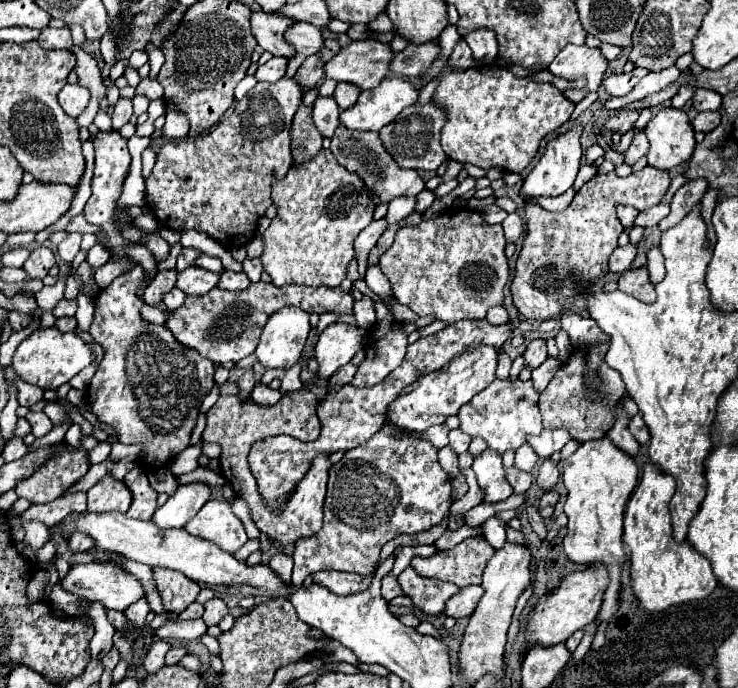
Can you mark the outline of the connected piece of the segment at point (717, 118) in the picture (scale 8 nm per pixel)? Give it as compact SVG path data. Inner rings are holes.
M699 112L695 120L691 120L693 130L697 132L711 132L713 128L717 128L721 122L721 114L719 112Z

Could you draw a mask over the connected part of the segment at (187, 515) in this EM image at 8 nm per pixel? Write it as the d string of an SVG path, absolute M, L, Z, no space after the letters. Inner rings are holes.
M191 482L185 486L179 486L169 500L157 508L153 514L153 522L159 526L177 526L183 528L197 510L209 500L211 488L205 482Z

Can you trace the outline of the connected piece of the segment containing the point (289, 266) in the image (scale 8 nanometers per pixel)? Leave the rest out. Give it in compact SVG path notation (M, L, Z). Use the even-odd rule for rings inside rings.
M327 150L319 152L319 158L315 162L301 166L299 170L291 168L285 178L273 182L273 192L271 192L273 204L277 206L277 216L273 218L271 226L263 232L265 238L265 254L261 256L265 272L273 278L275 286L285 286L285 284L307 284L307 286L339 286L345 276L347 276L347 266L353 260L353 240L355 236L367 228L373 220L373 210L371 198L367 198L363 190L363 182L355 178L355 174L347 174L343 166L339 166L333 160L333 154Z

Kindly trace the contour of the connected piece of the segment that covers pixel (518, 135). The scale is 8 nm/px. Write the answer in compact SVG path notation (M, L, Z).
M445 64L439 80L441 82L433 94L433 100L449 110L447 122L441 130L441 146L449 158L479 166L483 170L501 168L503 172L521 172L535 158L543 138L565 124L575 108L575 104L565 98L553 84L517 78L511 70L505 70L497 64L475 66L469 70L455 70Z

